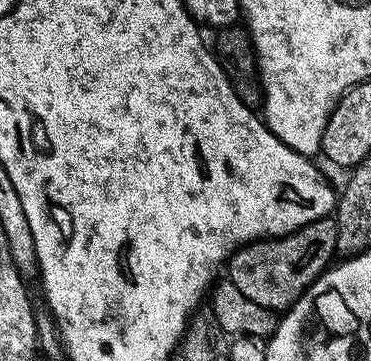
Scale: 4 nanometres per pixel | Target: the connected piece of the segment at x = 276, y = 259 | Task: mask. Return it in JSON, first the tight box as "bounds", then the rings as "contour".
{"bounds":[227,218,336,313],"contour":[[[336,218],[316,219],[315,222],[308,223],[303,229],[292,231],[290,235],[283,235],[275,239],[258,239],[256,243],[248,243],[245,247],[240,247],[227,260],[227,278],[235,283],[236,288],[239,289],[240,293],[243,293],[246,299],[255,302],[256,305],[263,305],[263,309],[268,311],[284,313],[326,271],[334,262],[336,255]]]}

